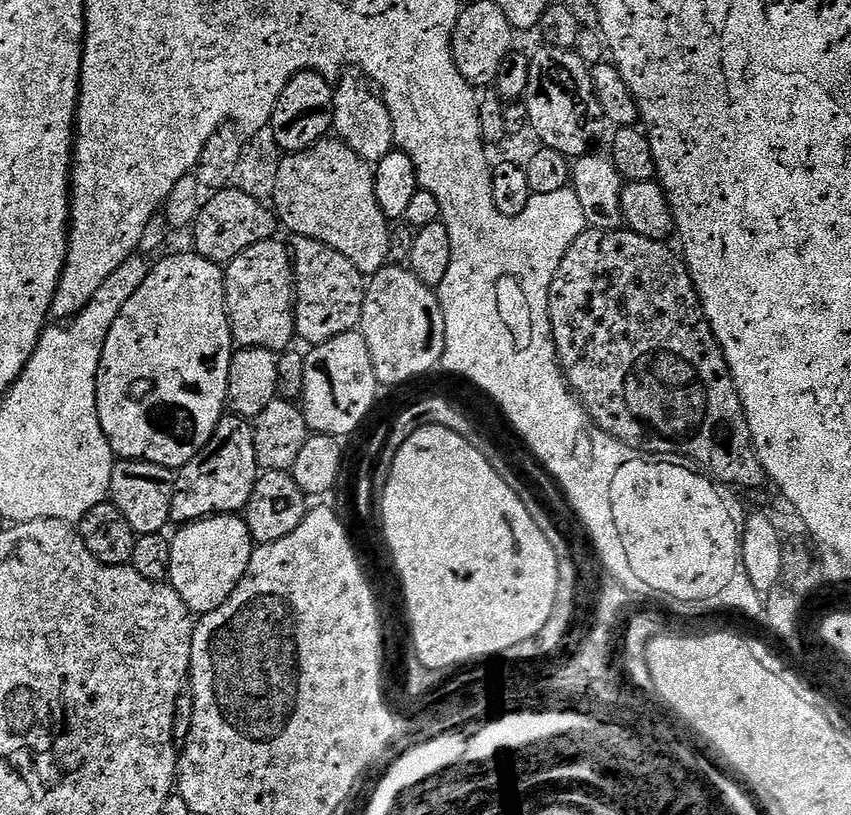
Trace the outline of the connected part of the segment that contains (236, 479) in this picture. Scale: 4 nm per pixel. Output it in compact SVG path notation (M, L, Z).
M225 415L216 423L212 437L204 443L200 453L175 473L170 502L171 523L183 526L195 520L205 520L207 516L243 513L257 479L251 427L235 415Z

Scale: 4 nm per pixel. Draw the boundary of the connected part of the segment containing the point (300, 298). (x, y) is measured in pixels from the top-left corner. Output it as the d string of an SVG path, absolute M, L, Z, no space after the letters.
M292 236L290 265L294 277L294 332L308 346L325 344L343 332L351 332L360 323L360 310L366 299L361 273L350 261L330 250L322 242L305 236Z

